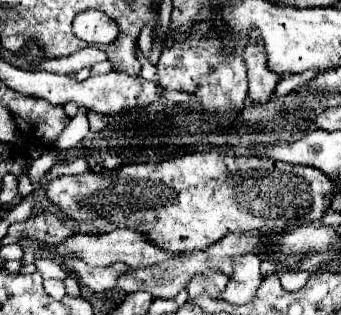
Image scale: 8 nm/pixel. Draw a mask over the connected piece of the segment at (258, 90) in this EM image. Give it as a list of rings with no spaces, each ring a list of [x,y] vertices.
[[[245,47],[243,57],[247,63],[247,81],[249,81],[247,103],[257,105],[273,99],[275,87],[279,83],[279,75],[265,71],[265,55],[261,55],[257,47]]]

